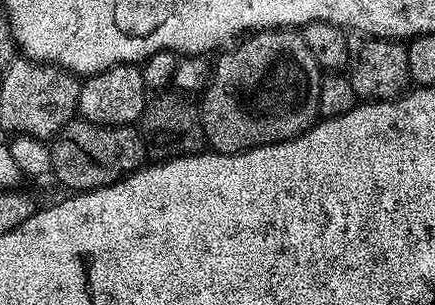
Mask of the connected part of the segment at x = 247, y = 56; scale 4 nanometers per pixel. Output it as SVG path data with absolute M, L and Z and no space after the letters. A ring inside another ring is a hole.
M272 29L254 32L234 49L224 50L219 57L219 60L214 60L211 85L202 96L203 103L201 102L204 133L212 152L236 155L242 151L252 151L255 147L284 143L304 135L310 127L315 126L320 118L319 102L325 75L317 65L313 53L309 53L309 45L305 45L298 30Z

